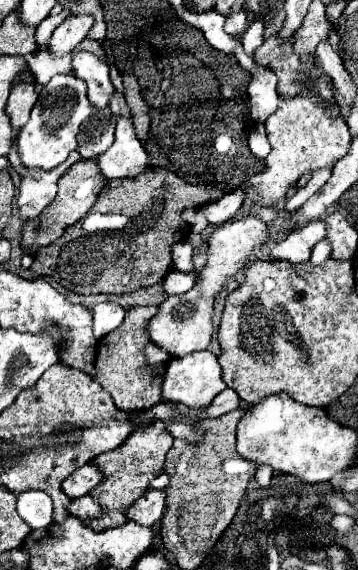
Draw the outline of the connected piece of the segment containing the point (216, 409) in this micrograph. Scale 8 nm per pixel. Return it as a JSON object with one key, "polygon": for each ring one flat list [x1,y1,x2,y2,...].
{"polygon":[[224,389,216,397,216,401,212,401,212,405,208,409,204,409,204,413,196,413,196,417,220,417,224,413,238,409,240,405,242,405,242,399,234,393,234,389]]}

